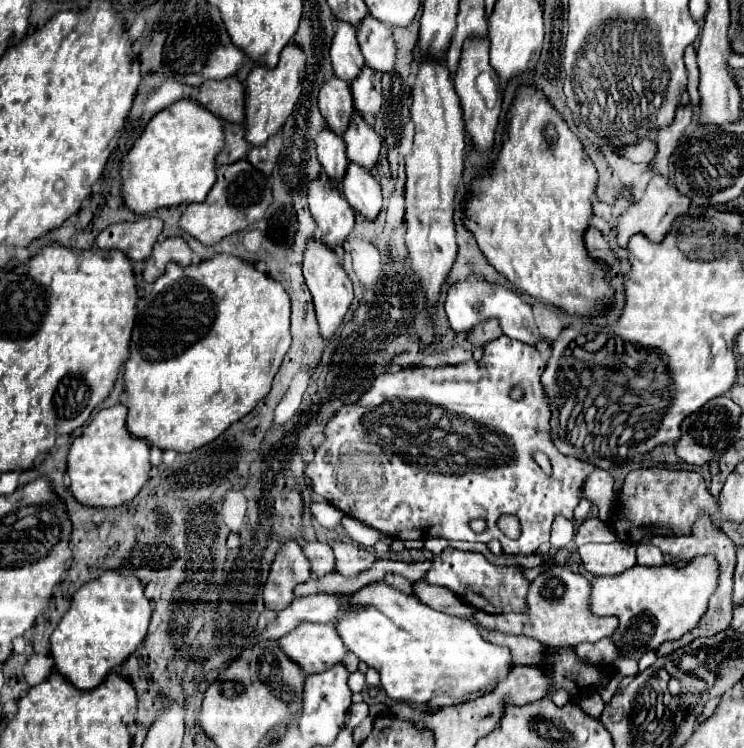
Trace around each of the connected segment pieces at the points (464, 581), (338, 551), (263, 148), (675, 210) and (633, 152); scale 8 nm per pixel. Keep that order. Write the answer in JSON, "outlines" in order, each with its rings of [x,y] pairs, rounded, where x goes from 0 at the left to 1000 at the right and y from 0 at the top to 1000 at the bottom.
{"outlines":[[[[599,731],[594,739],[583,742],[581,755],[567,777],[602,785],[626,806],[653,820],[710,820],[707,795],[712,777],[704,771],[702,755],[664,755],[648,739]]],[[[449,723],[446,734],[452,742],[452,763],[468,774],[478,774],[487,763],[497,761],[508,747],[505,739],[497,734],[484,734],[478,729],[457,726],[457,723]]],[[[376,178],[366,180],[358,194],[349,194],[349,197],[339,197],[336,205],[333,205],[333,215],[344,223],[344,226],[352,226],[358,234],[366,231],[368,221],[371,221],[371,213],[376,207],[382,197],[382,186]]],[[[879,231],[876,234],[876,242],[866,258],[866,263],[860,269],[852,269],[839,285],[836,290],[828,295],[828,309],[831,309],[831,328],[833,330],[841,330],[844,320],[852,314],[852,311],[863,311],[868,317],[874,317],[874,322],[890,322],[890,317],[895,317],[895,311],[901,309],[901,301],[906,295],[906,290],[922,285],[927,277],[927,263],[917,261],[909,247],[906,247],[906,234],[895,237],[887,234],[887,231]]],[[[863,186],[855,194],[841,194],[841,197],[831,197],[828,202],[833,210],[847,213],[849,218],[874,218],[882,210],[882,189],[876,186]]]]}

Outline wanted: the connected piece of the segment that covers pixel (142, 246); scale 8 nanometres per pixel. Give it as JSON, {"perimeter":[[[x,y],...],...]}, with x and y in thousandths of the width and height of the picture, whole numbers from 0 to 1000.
{"perimeter":[[[191,290],[180,298],[153,298],[132,314],[129,328],[137,333],[161,333],[177,349],[191,349],[202,344],[218,306],[220,295],[212,290]]]}

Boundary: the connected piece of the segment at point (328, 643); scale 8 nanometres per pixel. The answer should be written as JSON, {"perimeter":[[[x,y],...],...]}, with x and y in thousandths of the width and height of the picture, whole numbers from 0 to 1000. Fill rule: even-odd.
{"perimeter":[[[406,833],[387,849],[376,852],[379,870],[401,884],[411,902],[433,900],[462,884],[468,868],[454,852],[452,836],[427,836],[427,833]]]}

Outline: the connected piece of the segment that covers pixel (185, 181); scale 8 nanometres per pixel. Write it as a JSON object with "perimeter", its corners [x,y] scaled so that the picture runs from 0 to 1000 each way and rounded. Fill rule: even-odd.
{"perimeter":[[[245,132],[231,143],[215,148],[196,167],[191,183],[180,191],[175,205],[167,210],[161,234],[164,234],[169,274],[175,274],[180,285],[202,285],[215,277],[274,269],[290,239],[290,210],[301,197],[304,197],[301,162],[296,156],[288,156],[288,151],[282,151],[272,140],[266,140],[263,132]]]}

